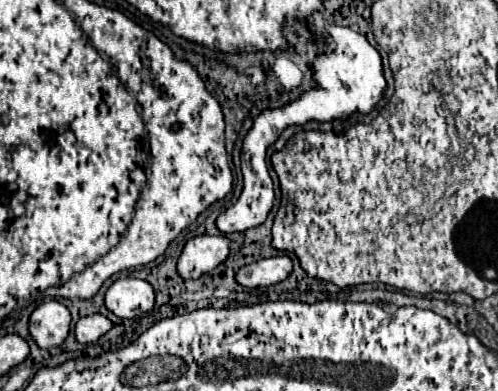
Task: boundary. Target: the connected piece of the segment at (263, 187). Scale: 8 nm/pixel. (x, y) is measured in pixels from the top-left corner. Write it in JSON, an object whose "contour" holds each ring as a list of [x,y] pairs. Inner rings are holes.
{"contour":[[[327,25],[325,31],[333,39],[331,51],[319,53],[311,59],[311,71],[313,71],[313,87],[301,93],[299,99],[277,107],[277,109],[265,109],[253,119],[253,127],[243,139],[241,147],[241,171],[243,171],[243,191],[237,199],[235,205],[231,205],[227,211],[223,211],[217,217],[217,229],[223,235],[229,233],[243,233],[251,227],[261,225],[271,207],[273,207],[273,181],[267,173],[267,147],[277,141],[279,133],[289,127],[289,125],[301,125],[311,119],[317,121],[331,121],[331,119],[341,119],[359,109],[359,113],[369,113],[375,103],[381,99],[387,83],[383,77],[383,67],[381,67],[381,55],[369,45],[369,41],[349,29],[349,27],[339,27],[339,25]]]}

